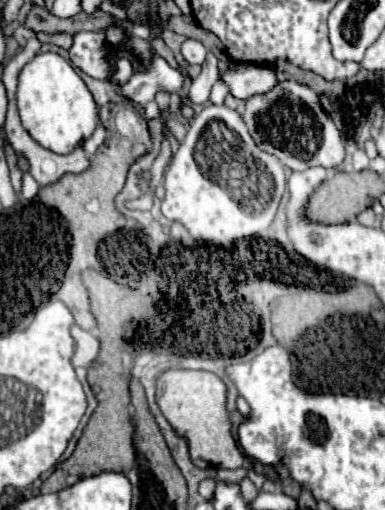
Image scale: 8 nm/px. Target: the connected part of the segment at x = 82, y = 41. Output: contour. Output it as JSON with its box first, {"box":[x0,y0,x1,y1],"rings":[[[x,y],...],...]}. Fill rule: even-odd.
{"box":[68,31,142,79],"rings":[[[80,31],[80,33],[76,33],[74,43],[68,49],[68,53],[70,53],[72,65],[94,79],[108,79],[110,71],[116,69],[118,55],[124,55],[130,59],[134,73],[138,73],[142,69],[140,57],[130,53],[126,47],[118,47],[118,45],[108,43],[104,31],[96,31],[96,33]]]}

